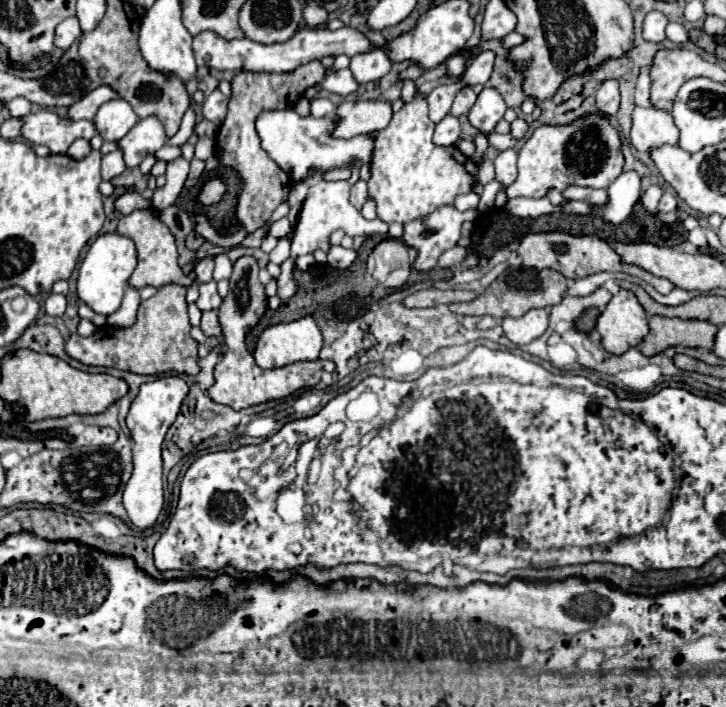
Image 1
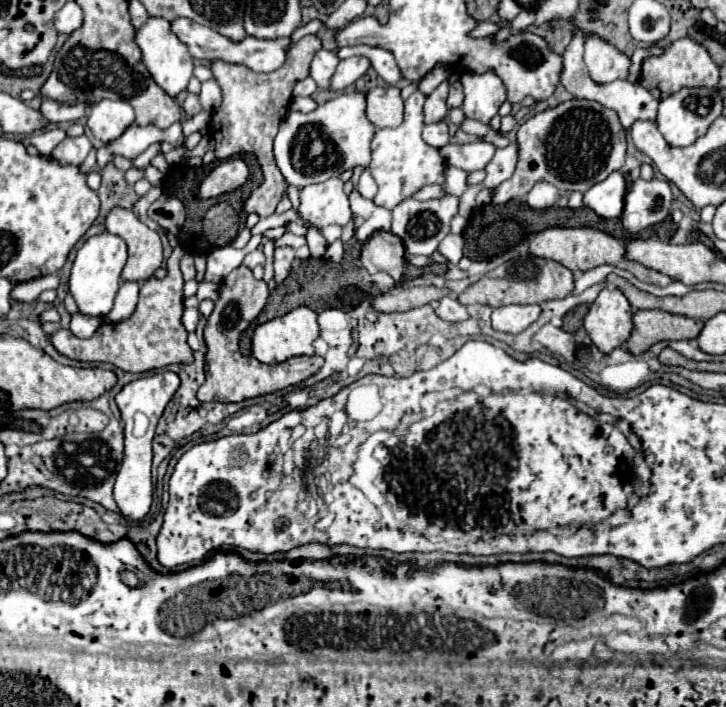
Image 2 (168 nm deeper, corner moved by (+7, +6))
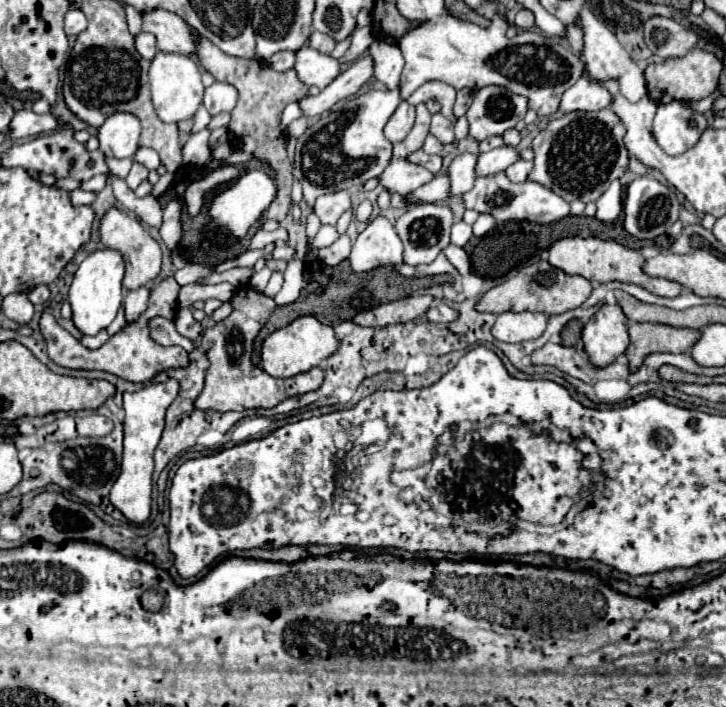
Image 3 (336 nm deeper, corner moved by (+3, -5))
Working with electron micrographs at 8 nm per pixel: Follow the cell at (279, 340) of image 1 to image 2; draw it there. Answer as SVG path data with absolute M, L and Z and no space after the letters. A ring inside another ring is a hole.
M299 306L291 312L287 312L285 316L279 316L279 318L265 322L265 324L259 324L253 332L251 352L263 364L279 364L279 362L285 362L287 358L293 358L293 356L303 356L303 354L311 356L313 354L313 340L317 336L319 336L317 314L307 306Z

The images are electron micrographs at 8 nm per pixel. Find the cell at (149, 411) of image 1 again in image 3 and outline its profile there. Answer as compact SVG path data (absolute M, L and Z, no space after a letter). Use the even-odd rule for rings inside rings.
M167 379L165 383L149 383L135 393L123 393L123 461L121 473L111 489L111 503L135 525L147 521L151 513L151 475L153 475L153 451L161 439L165 427L165 411L177 397L179 383Z

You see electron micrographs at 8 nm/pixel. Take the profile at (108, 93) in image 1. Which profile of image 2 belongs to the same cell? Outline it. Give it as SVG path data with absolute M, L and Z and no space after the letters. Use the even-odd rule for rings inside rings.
M43 100L39 112L51 122L51 124L63 124L63 122L77 122L85 118L89 104L79 100L75 104L61 104L55 100Z

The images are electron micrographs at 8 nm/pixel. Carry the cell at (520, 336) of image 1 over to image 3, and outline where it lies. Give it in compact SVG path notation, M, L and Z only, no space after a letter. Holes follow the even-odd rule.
M507 311L507 313L497 315L497 321L495 321L491 333L497 341L521 343L521 341L541 337L545 331L545 325L547 325L545 313Z

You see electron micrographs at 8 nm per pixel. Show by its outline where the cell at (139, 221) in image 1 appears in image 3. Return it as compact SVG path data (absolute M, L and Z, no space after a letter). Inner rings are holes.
M117 207L107 209L107 213L101 217L99 225L99 235L105 247L115 249L123 255L125 261L125 277L123 277L123 287L125 289L139 289L153 281L159 271L161 271L161 247L159 243L141 227L141 223L135 217L129 217L127 213L119 211Z

